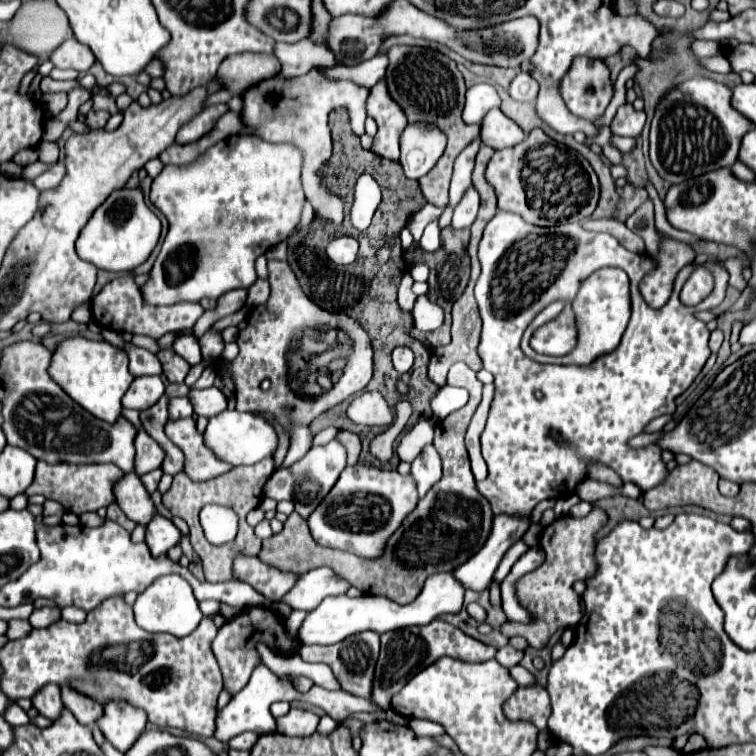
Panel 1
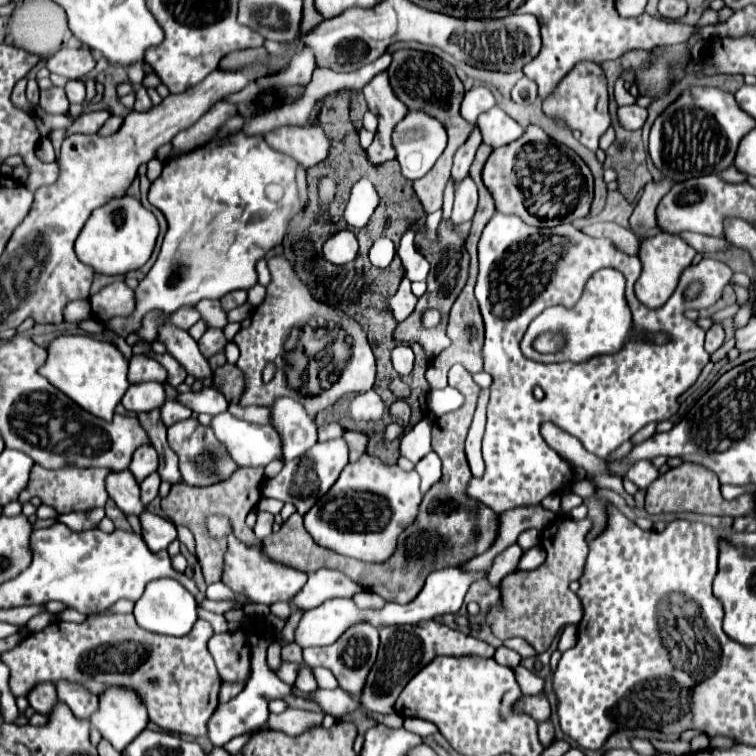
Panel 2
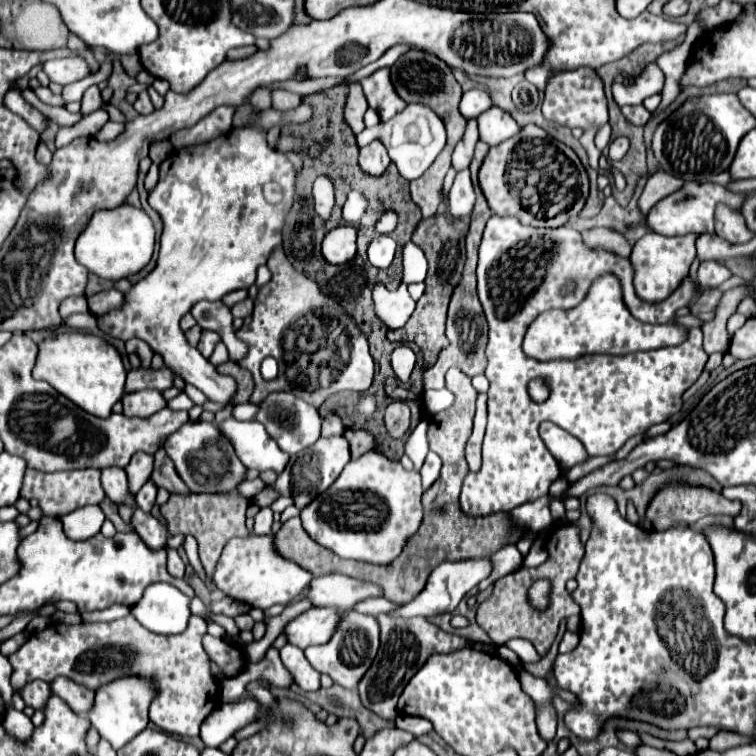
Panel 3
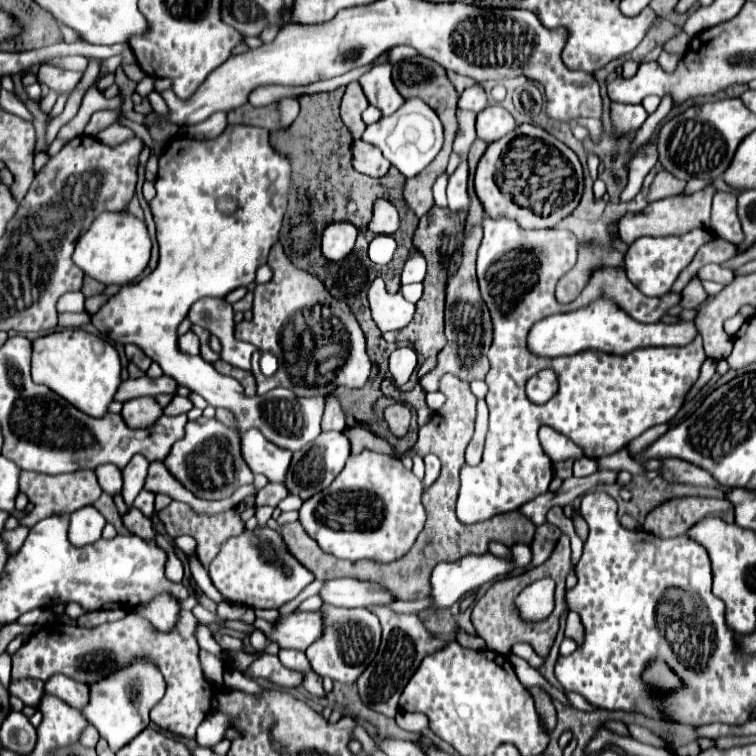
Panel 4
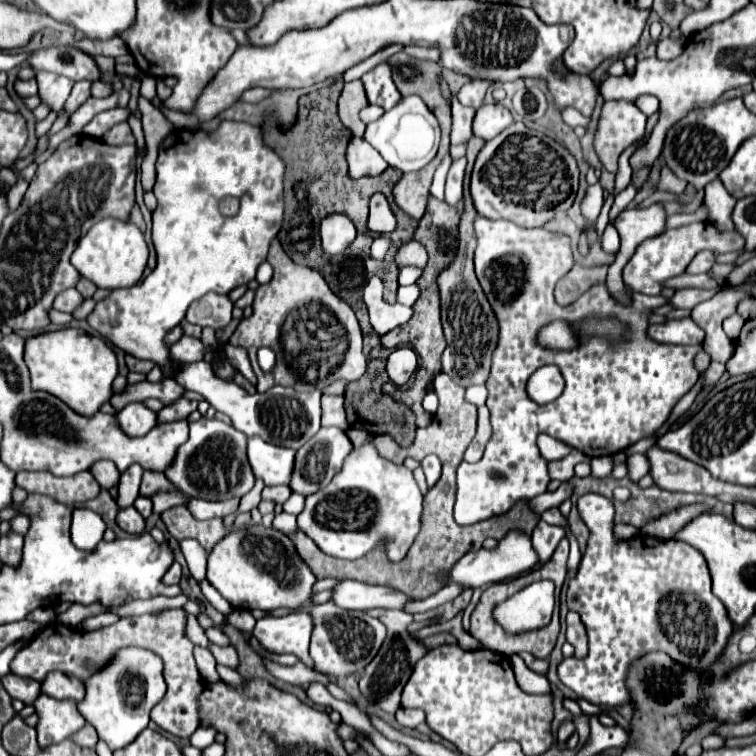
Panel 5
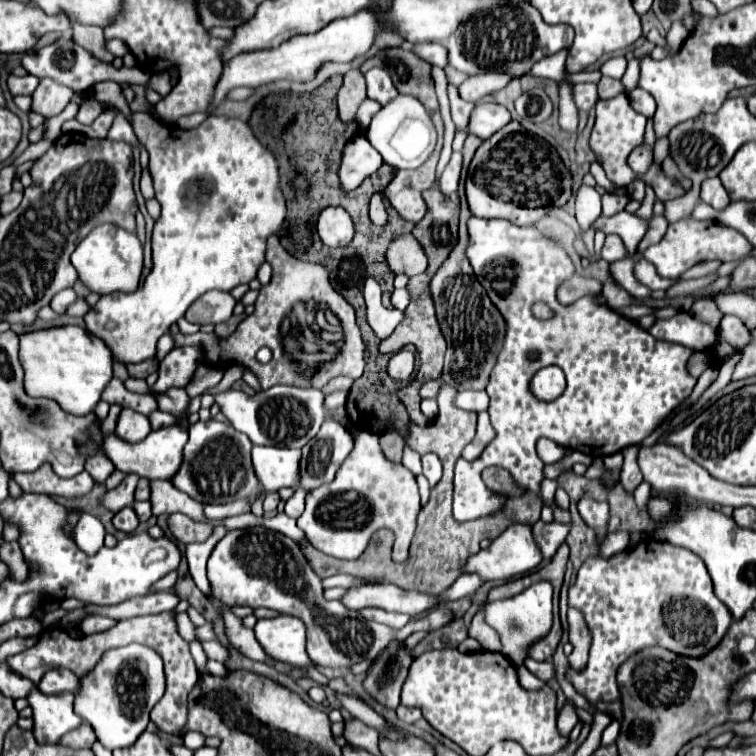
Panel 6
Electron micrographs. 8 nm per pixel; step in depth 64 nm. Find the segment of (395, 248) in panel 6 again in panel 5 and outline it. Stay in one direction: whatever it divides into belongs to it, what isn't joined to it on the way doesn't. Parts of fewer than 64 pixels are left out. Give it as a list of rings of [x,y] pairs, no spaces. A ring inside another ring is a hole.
[[[415,240],[402,244],[396,252],[396,264],[398,268],[405,266],[417,266],[424,268],[427,264],[427,252],[424,246]]]

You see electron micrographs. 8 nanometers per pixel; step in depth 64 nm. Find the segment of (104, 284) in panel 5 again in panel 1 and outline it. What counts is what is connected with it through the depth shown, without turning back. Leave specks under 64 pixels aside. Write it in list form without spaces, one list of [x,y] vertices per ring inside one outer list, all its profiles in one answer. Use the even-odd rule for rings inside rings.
[[[120,188],[96,208],[76,240],[76,252],[82,260],[92,262],[98,270],[130,272],[144,264],[160,238],[160,220],[144,204],[140,188]]]

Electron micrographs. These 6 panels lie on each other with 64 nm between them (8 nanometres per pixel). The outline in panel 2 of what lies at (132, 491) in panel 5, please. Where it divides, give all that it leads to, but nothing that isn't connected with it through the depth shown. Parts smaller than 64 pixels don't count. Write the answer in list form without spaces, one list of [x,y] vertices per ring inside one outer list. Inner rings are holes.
[[[140,446],[134,456],[132,462],[128,466],[128,470],[132,472],[132,476],[136,476],[136,482],[140,484],[146,476],[150,476],[152,472],[156,472],[158,468],[158,454],[152,446]]]

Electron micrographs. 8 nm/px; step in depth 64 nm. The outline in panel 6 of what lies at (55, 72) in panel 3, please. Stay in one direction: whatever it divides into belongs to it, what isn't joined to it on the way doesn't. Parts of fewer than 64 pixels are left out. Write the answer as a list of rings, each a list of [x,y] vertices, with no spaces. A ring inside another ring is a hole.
[[[40,80],[40,86],[32,94],[32,112],[46,120],[58,116],[72,98],[72,90],[56,84],[54,80]]]

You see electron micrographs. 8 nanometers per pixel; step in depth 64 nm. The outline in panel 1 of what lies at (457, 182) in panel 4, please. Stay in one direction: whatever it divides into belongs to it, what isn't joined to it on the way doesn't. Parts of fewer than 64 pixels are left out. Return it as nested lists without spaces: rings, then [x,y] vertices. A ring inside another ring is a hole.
[[[472,186],[472,188],[468,188],[468,192],[464,192],[460,204],[456,204],[456,208],[454,208],[452,228],[460,230],[460,228],[472,226],[472,222],[476,220],[476,214],[478,214],[478,192]]]

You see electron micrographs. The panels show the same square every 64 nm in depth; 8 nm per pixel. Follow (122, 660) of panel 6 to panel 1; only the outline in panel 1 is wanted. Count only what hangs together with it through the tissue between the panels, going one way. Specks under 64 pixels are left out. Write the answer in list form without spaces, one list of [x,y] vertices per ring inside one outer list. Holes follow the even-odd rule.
[[[110,700],[110,704],[104,704],[102,718],[96,720],[104,738],[120,752],[126,752],[138,740],[146,722],[146,712],[126,700]]]

